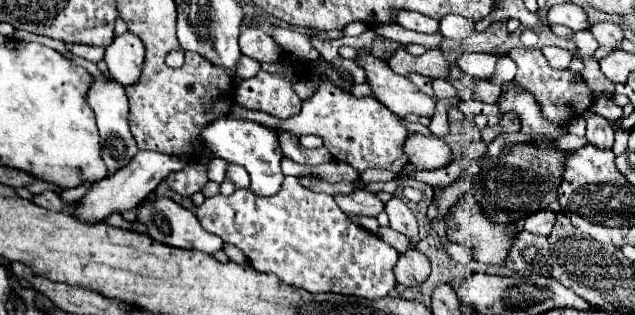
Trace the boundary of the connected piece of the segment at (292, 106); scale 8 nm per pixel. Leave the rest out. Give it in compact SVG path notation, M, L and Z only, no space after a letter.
M260 71L256 77L238 85L236 103L242 109L264 111L278 119L288 119L300 111L302 101L292 89L292 81L284 75L270 75Z

